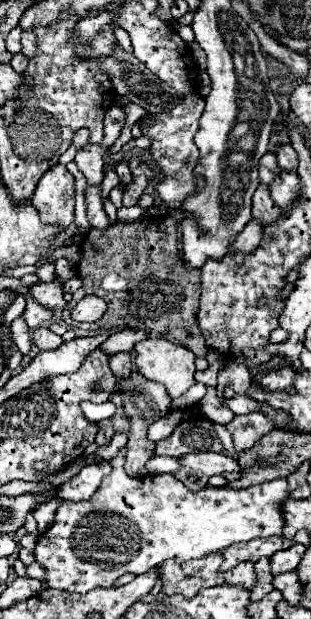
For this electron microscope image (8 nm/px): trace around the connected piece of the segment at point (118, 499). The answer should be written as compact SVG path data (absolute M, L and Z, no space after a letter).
M123 455L111 459L113 473L103 479L101 487L91 499L81 503L63 501L55 513L55 523L47 529L47 533L39 537L33 553L35 559L47 569L49 587L69 593L87 593L97 587L111 587L115 579L119 579L125 573L141 575L167 559L189 561L195 557L205 557L213 551L221 551L237 541L249 541L255 537L271 537L283 533L285 527L283 501L285 497L289 497L287 479L273 479L269 483L245 489L207 485L199 491L191 491L173 473L129 477L123 471L123 461L125 461Z

